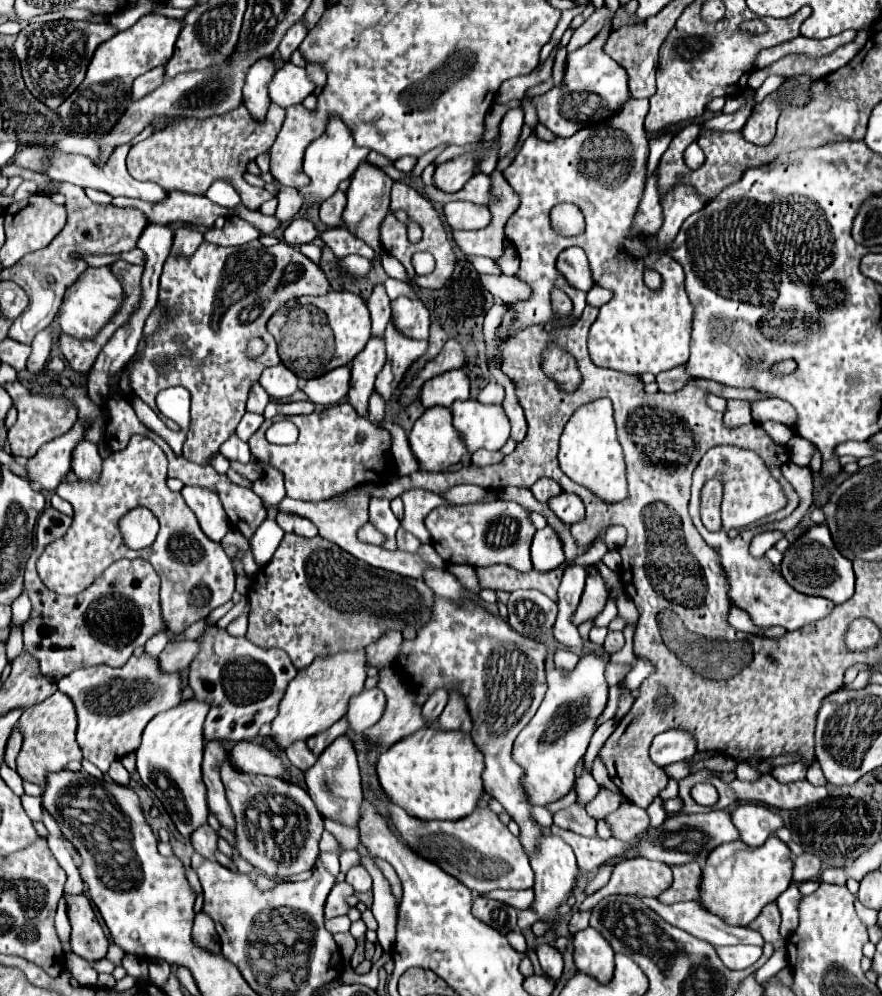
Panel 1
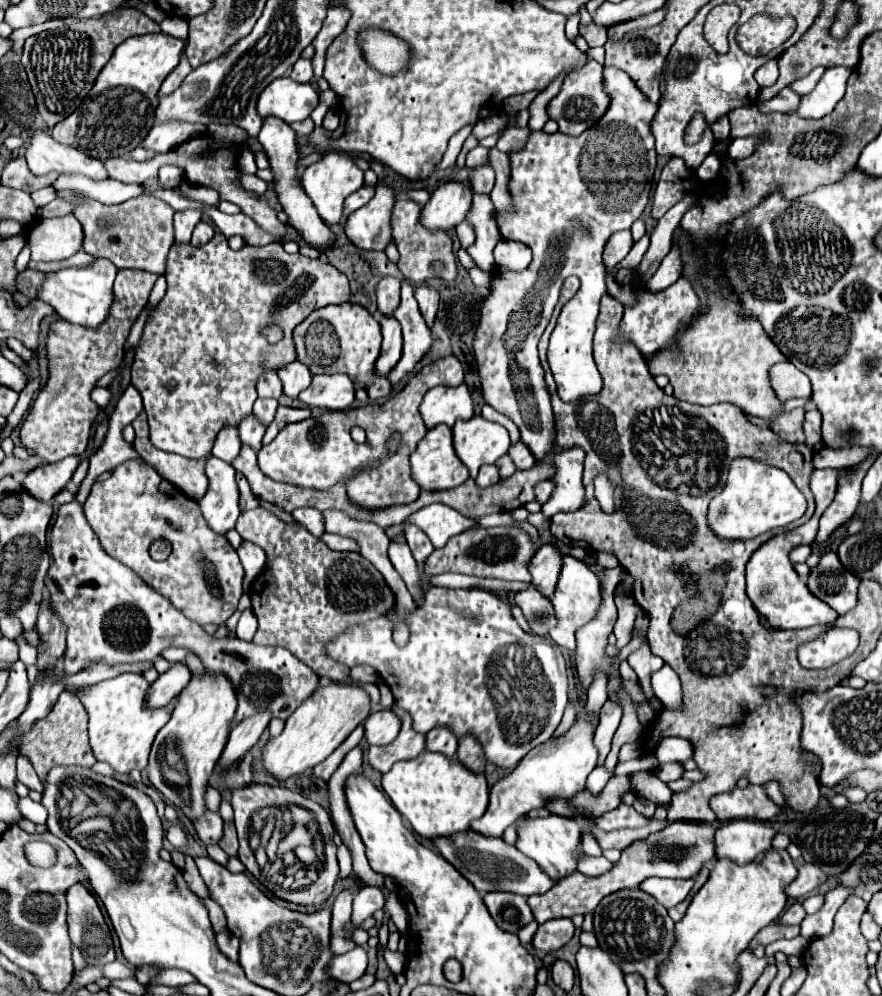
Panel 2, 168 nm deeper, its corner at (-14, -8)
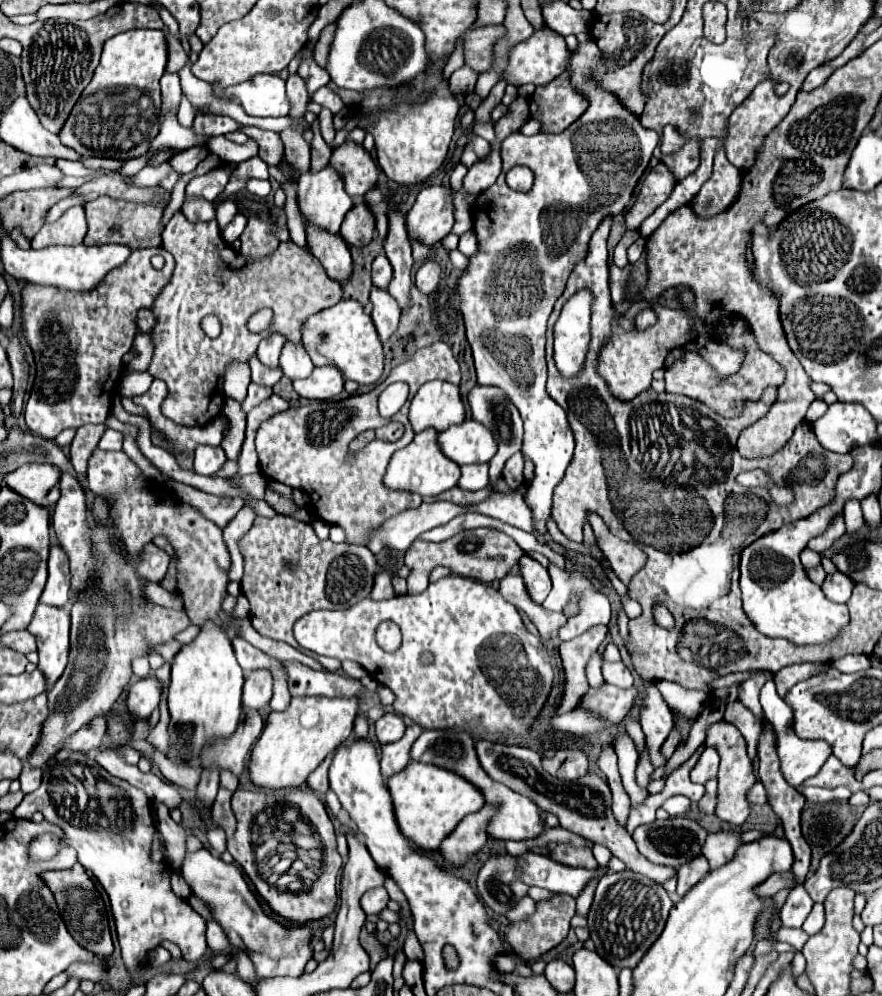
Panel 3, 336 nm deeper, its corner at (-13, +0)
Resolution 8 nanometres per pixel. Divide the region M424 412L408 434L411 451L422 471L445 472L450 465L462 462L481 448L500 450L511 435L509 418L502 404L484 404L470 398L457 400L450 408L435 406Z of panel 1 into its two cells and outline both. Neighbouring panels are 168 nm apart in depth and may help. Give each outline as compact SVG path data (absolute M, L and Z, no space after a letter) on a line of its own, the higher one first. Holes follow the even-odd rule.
M477 399L457 400L450 407L453 425L465 439L468 457L481 448L500 450L511 435L511 425L502 404L484 404Z
M442 406L426 408L415 421L413 429L408 434L408 441L413 451L413 456L419 461L420 470L429 472L445 472L450 465L462 462L467 459L468 449L465 439L453 425L453 414L451 409Z

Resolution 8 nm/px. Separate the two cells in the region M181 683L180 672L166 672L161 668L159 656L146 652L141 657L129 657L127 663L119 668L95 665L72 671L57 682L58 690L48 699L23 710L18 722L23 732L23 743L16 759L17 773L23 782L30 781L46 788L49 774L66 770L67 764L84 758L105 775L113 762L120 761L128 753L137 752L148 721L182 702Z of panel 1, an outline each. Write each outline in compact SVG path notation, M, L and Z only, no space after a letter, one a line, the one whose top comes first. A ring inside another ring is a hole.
M145 652L141 657L135 657L135 655L129 657L127 663L119 668L95 665L76 669L62 677L56 685L61 693L70 697L70 701L73 701L73 706L76 708L78 720L76 740L78 740L82 756L105 775L113 762L120 761L128 753L137 752L148 721L151 721L158 713L169 711L182 702L181 683L180 672L166 672L161 668L159 656Z
M57 690L48 699L24 709L18 722L23 732L21 752L16 759L16 770L23 782L31 782L46 788L49 774L66 770L70 762L83 760L82 751L76 740L78 720L73 701Z

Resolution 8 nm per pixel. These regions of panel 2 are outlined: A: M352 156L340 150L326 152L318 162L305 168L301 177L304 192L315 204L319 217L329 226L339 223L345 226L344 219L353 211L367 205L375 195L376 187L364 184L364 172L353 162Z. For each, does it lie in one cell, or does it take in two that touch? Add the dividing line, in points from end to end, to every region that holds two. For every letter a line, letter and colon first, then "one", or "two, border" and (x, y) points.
A: two, border (364, 184), (343, 201), (343, 212), (340, 222)

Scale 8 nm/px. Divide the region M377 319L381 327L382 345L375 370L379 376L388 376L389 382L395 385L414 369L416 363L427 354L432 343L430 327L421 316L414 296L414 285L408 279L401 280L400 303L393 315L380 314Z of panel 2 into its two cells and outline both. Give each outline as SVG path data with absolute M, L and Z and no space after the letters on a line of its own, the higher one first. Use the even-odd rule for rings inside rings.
M408 279L401 280L400 303L392 317L399 321L403 340L401 359L388 375L389 382L395 385L414 369L432 343L430 327L421 316L414 296L414 285Z
M380 314L377 317L382 334L382 345L379 358L375 363L376 373L379 376L388 376L391 369L399 362L402 355L402 328L395 317L386 314Z

